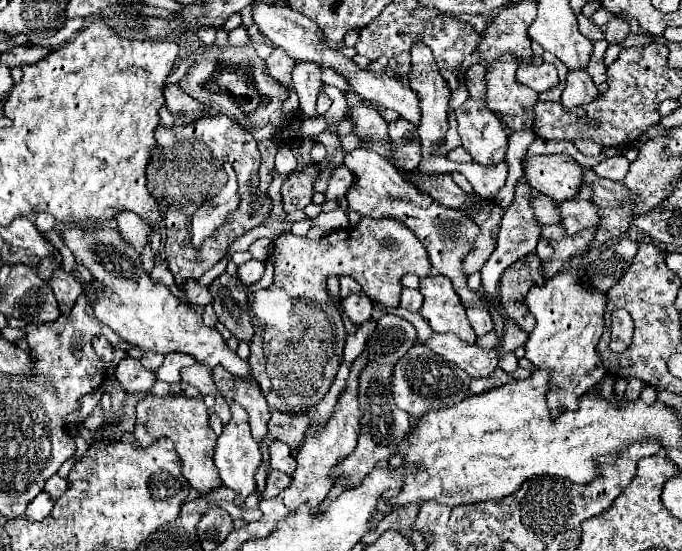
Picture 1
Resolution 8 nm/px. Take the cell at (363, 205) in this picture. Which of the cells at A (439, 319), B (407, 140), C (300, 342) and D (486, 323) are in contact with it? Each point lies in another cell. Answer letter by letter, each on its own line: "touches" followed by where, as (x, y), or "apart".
A: touches (453, 287)
B: touches (396, 166)
C: touches (412, 233)
D: touches (476, 308)

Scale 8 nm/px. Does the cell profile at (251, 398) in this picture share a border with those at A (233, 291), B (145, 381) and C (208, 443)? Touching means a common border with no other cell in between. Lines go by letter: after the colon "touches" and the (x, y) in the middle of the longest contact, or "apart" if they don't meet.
A: apart
B: apart
C: apart

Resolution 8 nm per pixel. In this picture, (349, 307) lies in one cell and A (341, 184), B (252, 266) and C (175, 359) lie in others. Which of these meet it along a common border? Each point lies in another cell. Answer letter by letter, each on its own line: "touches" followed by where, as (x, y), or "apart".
A: apart
B: apart
C: apart

